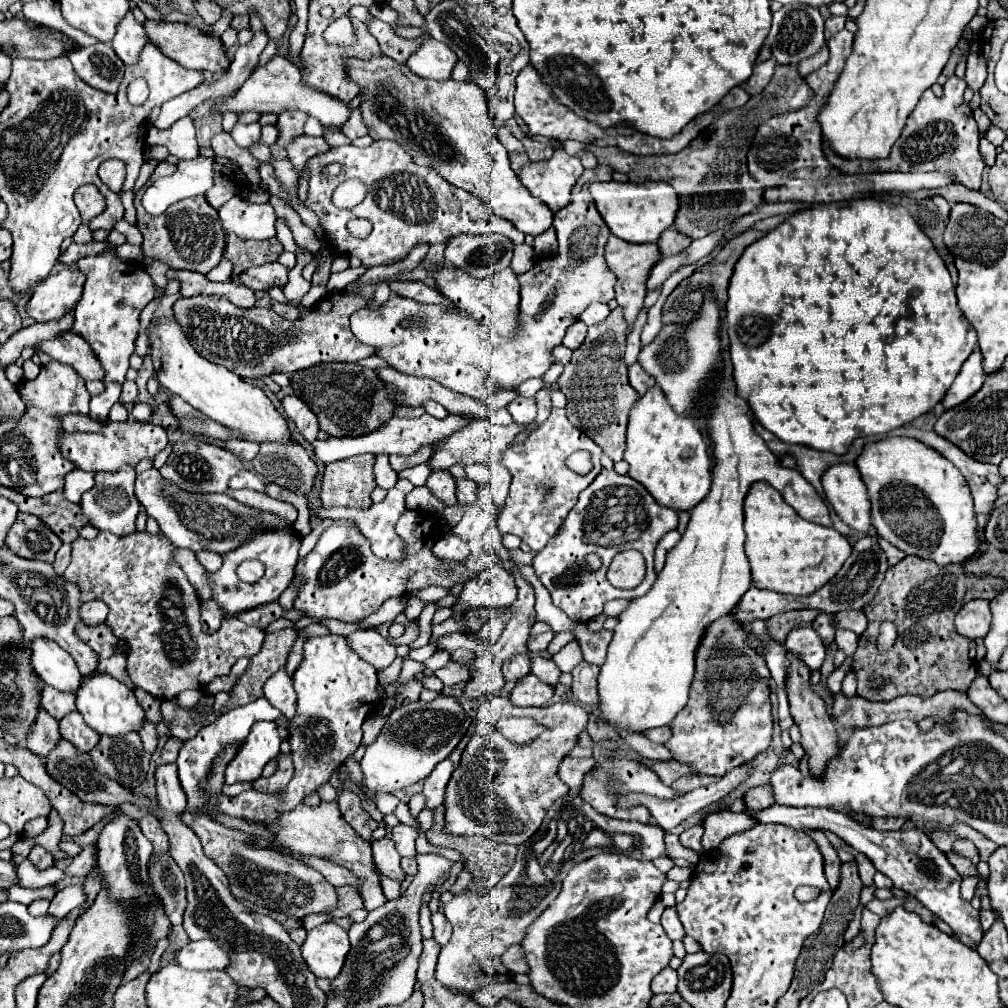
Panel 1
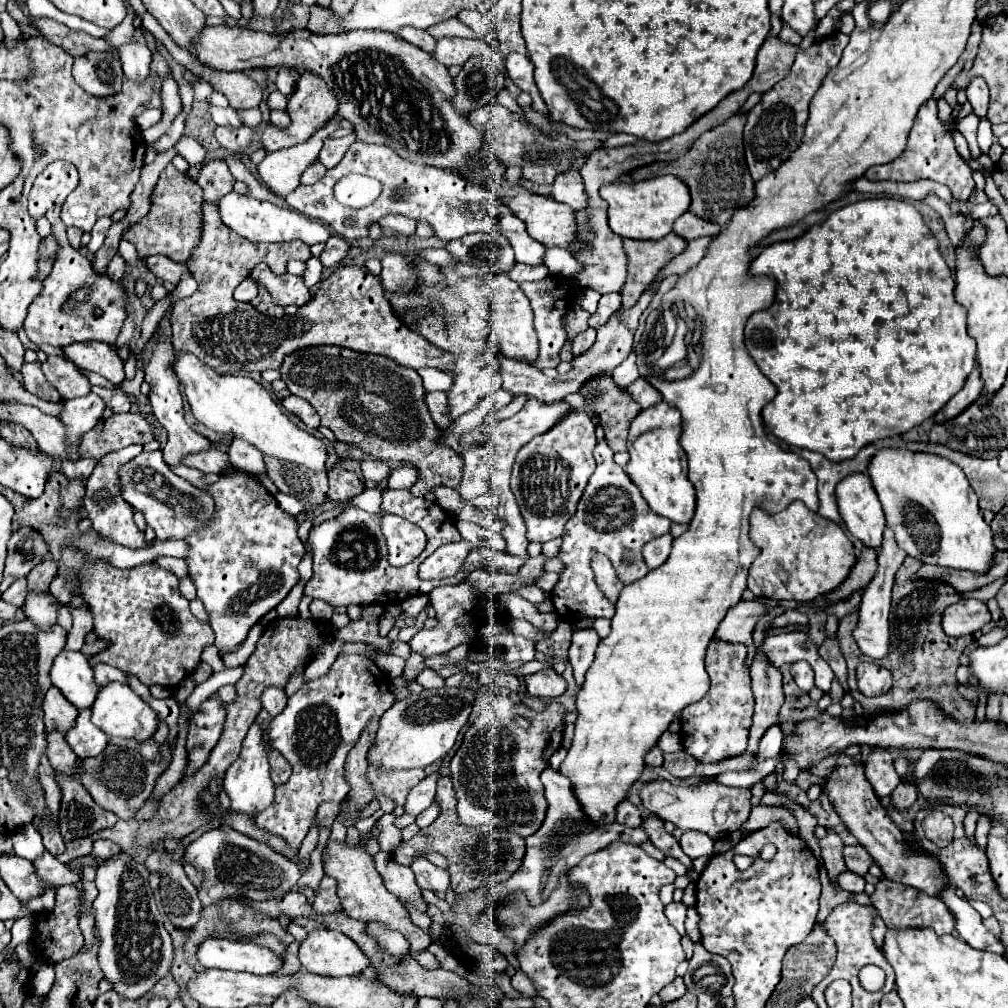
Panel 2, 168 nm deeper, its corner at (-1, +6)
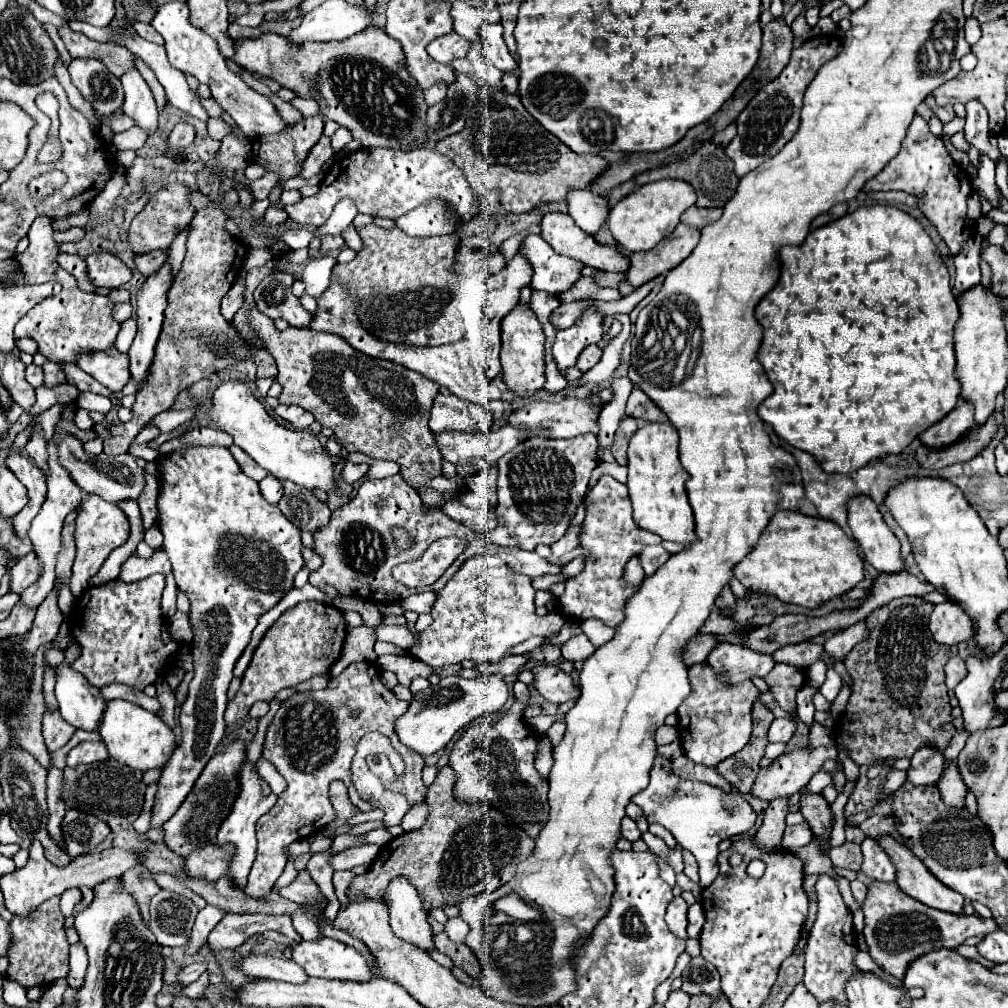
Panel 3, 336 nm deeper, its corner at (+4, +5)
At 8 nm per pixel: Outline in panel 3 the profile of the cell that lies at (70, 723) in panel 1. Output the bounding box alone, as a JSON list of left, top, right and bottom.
[67,741,109,765]

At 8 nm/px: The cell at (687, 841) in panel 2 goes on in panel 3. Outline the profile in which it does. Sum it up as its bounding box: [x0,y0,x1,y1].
[683,851,699,881]

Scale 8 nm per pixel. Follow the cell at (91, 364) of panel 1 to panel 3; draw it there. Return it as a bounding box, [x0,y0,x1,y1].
[79,347,131,393]

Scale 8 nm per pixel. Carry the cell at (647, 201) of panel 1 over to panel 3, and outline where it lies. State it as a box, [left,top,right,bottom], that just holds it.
[607,179,695,253]

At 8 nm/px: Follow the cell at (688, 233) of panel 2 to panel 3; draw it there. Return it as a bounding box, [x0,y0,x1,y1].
[681,207,721,229]

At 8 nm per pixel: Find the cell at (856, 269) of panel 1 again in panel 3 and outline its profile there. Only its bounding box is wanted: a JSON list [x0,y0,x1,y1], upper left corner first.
[755,205,959,473]

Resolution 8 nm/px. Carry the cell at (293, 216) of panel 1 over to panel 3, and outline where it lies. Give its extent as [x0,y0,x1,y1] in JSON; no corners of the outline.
[207,117,231,141]

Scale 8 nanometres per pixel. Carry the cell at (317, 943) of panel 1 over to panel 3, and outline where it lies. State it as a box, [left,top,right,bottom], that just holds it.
[293,937,371,981]

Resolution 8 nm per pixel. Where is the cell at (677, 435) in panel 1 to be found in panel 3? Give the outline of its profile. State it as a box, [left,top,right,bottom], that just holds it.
[629,423,697,545]

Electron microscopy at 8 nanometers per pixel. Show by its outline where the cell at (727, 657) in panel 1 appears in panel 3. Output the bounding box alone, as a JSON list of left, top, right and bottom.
[677,663,759,767]

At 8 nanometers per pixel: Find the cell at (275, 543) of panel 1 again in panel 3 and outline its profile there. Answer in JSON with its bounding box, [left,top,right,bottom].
[151,445,303,827]

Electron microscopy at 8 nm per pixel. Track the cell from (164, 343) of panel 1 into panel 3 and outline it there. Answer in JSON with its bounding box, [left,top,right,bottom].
[209,381,339,495]

